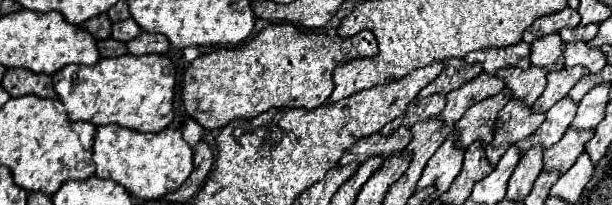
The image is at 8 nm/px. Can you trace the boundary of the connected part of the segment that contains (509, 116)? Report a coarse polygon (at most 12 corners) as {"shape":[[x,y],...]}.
{"shape":[[510,99],[498,115],[488,161],[496,165],[516,141],[532,135],[546,113]]}

